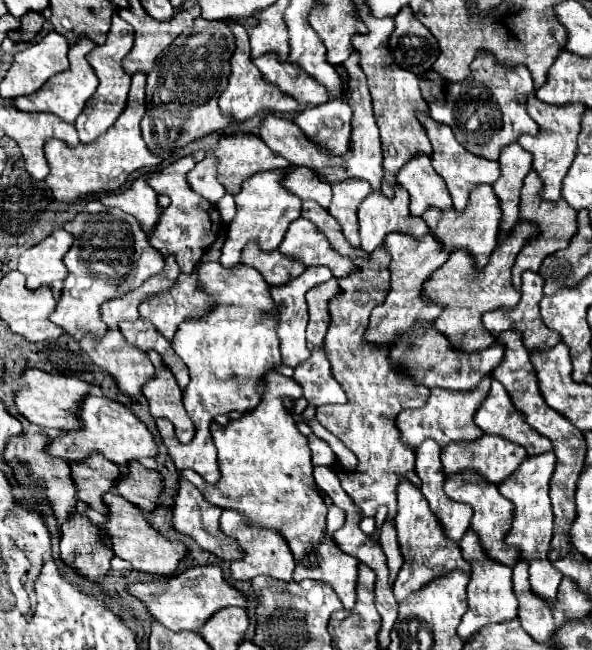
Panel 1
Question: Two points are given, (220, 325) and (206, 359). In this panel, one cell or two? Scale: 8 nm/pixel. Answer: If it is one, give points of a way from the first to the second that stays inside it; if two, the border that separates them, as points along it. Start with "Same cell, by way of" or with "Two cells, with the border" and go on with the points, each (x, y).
Same cell, by way of (207, 358)

